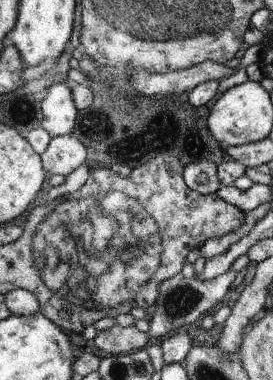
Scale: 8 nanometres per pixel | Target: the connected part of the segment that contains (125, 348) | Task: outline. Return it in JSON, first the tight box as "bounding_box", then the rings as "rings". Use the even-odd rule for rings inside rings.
{"bounding_box":[89,324,152,357],"rings":[[[116,324],[112,328],[98,332],[89,344],[95,345],[106,354],[119,357],[121,354],[147,347],[152,341],[149,334],[138,330],[136,326],[121,327]]]}

